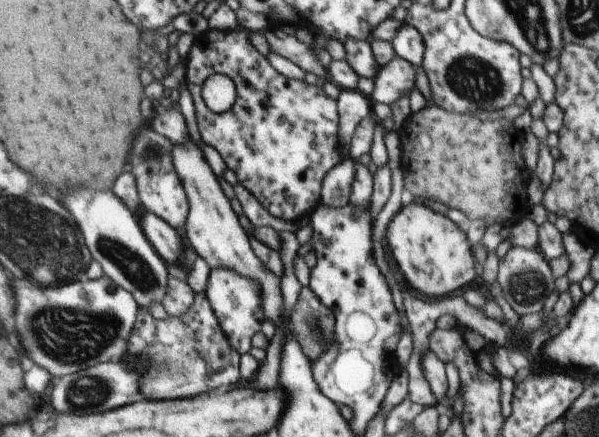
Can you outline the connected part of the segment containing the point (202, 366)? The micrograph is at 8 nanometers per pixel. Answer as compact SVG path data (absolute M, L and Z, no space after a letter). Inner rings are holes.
M205 291L195 293L194 302L180 316L167 319L154 319L149 308L142 308L138 314L138 326L134 326L134 338L129 338L130 350L126 352L124 362L132 364L142 378L142 394L150 400L174 400L174 398L192 398L202 392L214 390L218 386L234 386L240 380L240 354L230 346L219 320L216 318L212 305Z

